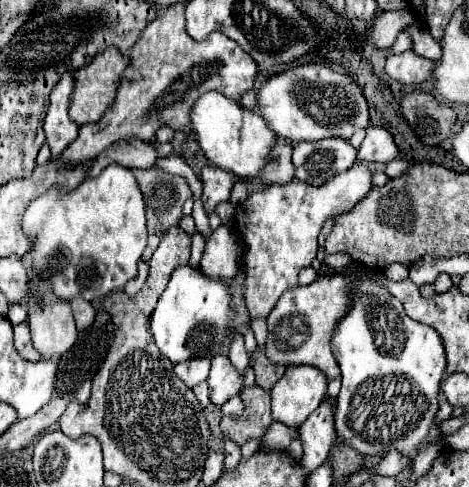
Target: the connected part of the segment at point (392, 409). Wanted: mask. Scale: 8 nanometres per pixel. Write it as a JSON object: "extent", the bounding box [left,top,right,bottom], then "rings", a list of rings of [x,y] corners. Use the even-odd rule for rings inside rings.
{"extent":[331,274,447,456],"rings":[[[363,274],[355,278],[355,304],[347,316],[339,320],[331,340],[331,350],[343,378],[337,396],[337,430],[345,442],[363,456],[385,456],[389,450],[409,454],[427,440],[429,430],[437,424],[439,384],[447,366],[445,350],[439,334],[431,326],[411,320],[401,302],[375,282],[377,276],[379,274]]]}

